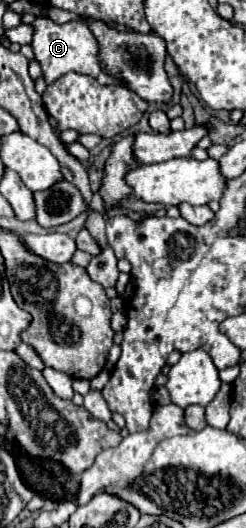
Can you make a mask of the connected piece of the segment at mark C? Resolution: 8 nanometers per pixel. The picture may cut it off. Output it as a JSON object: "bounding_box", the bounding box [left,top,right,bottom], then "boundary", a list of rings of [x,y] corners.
{"bounding_box":[32,18,122,84],"boundary":[[[36,18],[34,28],[36,28],[36,32],[34,32],[34,40],[32,40],[32,50],[34,50],[36,60],[42,66],[42,72],[46,76],[48,84],[52,84],[54,80],[58,80],[60,76],[64,76],[68,72],[80,72],[80,74],[94,76],[100,84],[122,84],[120,78],[106,74],[106,70],[100,66],[100,60],[98,60],[100,46],[86,22],[54,24],[52,20]]]}

